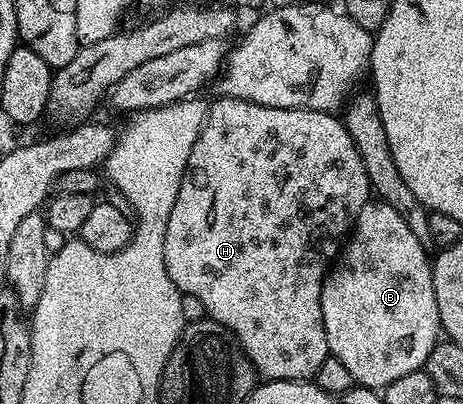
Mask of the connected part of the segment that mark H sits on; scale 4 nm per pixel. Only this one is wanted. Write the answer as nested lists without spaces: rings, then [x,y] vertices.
[[[218,97],[215,100],[215,103],[209,104],[200,137],[196,137],[196,145],[192,145],[192,153],[188,153],[188,165],[180,193],[176,193],[176,205],[172,205],[172,217],[168,217],[168,233],[164,233],[164,265],[168,269],[168,277],[172,277],[176,289],[183,296],[190,298],[191,295],[194,298],[206,310],[203,312],[209,318],[233,331],[238,344],[252,361],[255,372],[263,380],[279,379],[297,383],[313,380],[320,365],[324,365],[326,356],[330,354],[328,337],[324,333],[324,313],[320,309],[322,282],[326,279],[327,271],[331,270],[348,232],[353,228],[360,209],[364,209],[364,205],[372,199],[368,173],[364,173],[364,161],[360,161],[360,153],[345,122],[337,114],[329,111],[276,109],[243,99]]]

